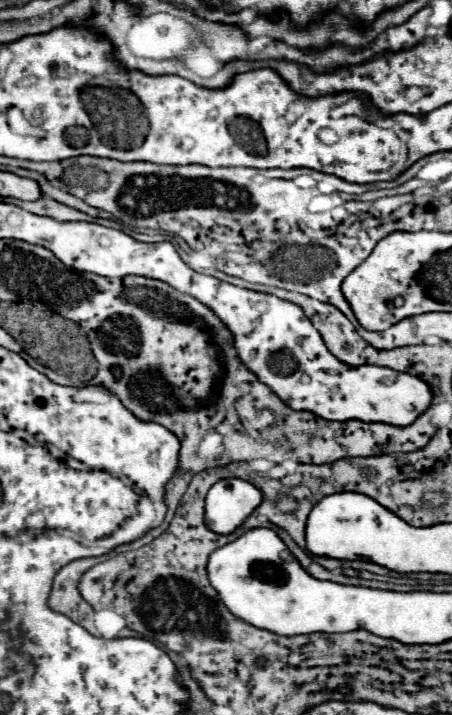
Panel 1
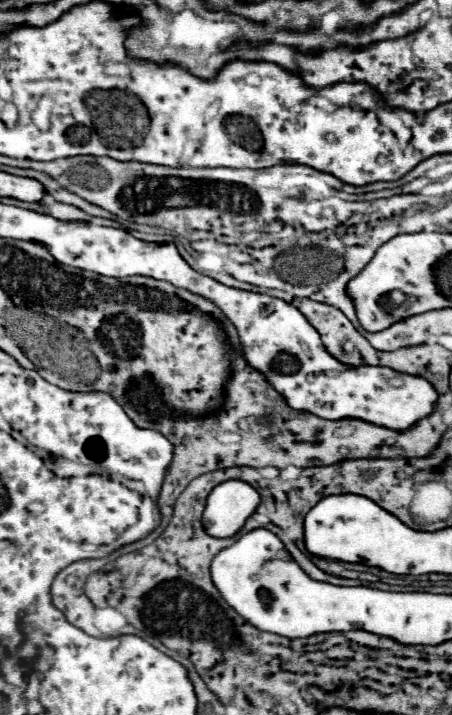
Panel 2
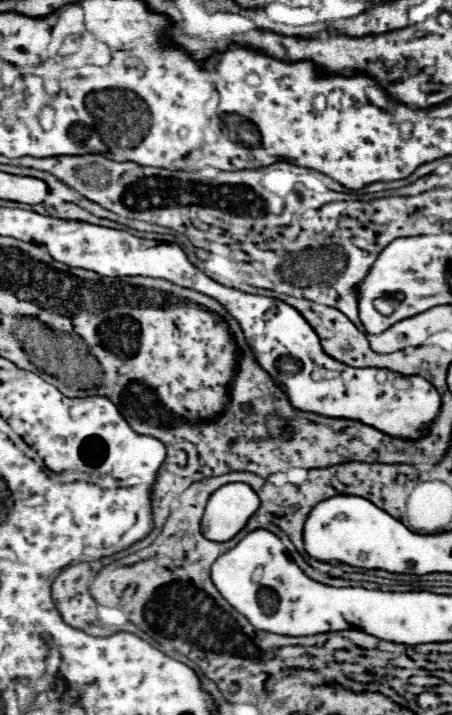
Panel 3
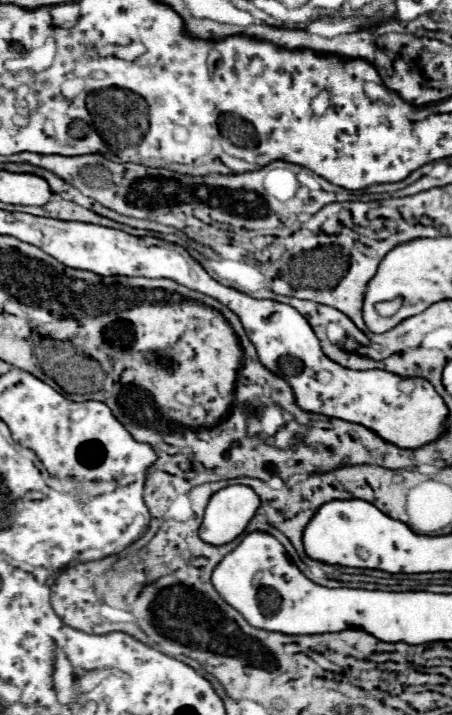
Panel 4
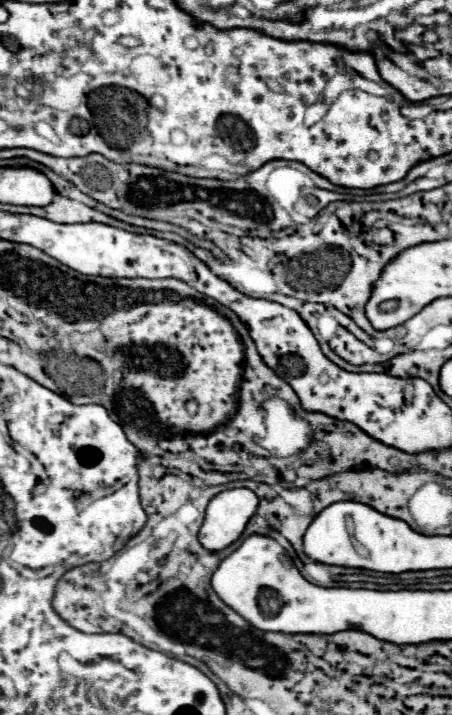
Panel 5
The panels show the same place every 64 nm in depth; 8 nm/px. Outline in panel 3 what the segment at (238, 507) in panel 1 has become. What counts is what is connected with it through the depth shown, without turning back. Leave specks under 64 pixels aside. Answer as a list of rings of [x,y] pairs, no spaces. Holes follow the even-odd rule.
[[[226,484],[208,500],[202,534],[212,542],[226,542],[248,524],[258,506],[260,498],[248,484]]]

